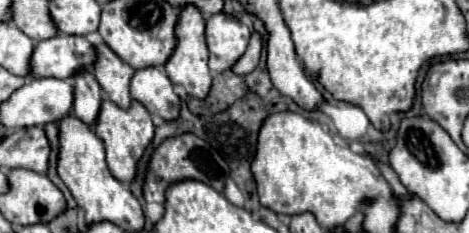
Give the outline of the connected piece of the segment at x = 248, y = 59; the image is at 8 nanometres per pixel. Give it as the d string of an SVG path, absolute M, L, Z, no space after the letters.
M253 32L251 42L249 42L245 54L237 60L237 64L231 70L237 72L239 76L245 76L245 74L253 72L255 66L257 66L257 62L259 62L259 54L261 54L261 36L257 32Z

